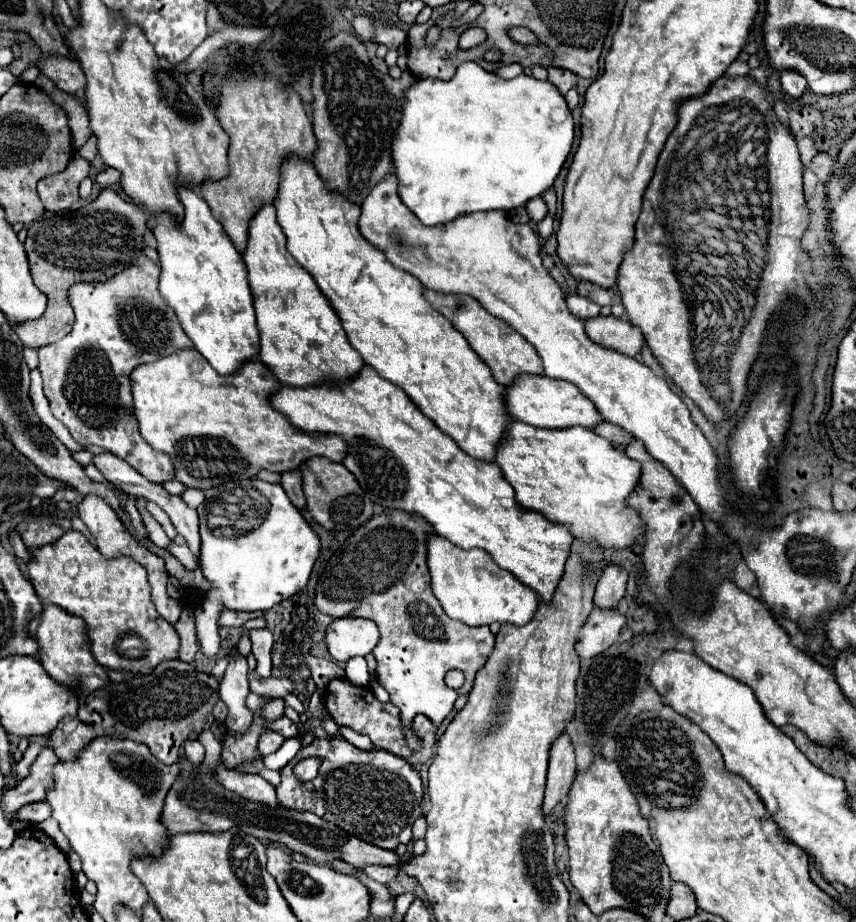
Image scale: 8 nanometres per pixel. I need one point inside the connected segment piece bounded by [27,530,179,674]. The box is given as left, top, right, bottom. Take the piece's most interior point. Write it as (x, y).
(112, 595)

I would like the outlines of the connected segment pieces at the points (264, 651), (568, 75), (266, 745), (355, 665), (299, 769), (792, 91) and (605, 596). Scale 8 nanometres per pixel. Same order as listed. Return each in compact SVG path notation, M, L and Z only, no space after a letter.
M251 630L251 644L253 644L253 656L257 660L255 672L261 678L271 676L271 648L273 648L273 636L269 630Z
M549 66L549 68L547 68L547 72L549 72L549 80L557 86L557 90L559 90L561 94L565 94L565 92L567 92L569 88L573 88L573 86L575 86L575 82L577 82L577 76L575 76L573 72L565 70L565 68Z
M265 728L263 732L261 732L261 742L259 742L259 752L263 754L263 756L267 756L267 754L271 754L271 752L275 752L279 746L283 744L283 736L279 734L279 732L273 732L271 728Z
M357 656L345 664L345 678L357 686L369 686L369 670L365 658Z
M311 757L300 761L293 769L293 772L299 780L313 780L319 772L319 767L321 765L321 759L317 757Z
M783 70L781 72L781 88L791 98L799 98L807 90L807 80L797 74L797 70Z
M607 566L597 582L595 606L601 610L615 610L619 600L625 596L627 572L619 566Z

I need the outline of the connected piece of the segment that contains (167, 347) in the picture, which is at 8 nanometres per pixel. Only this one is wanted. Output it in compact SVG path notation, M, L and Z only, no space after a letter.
M137 254L135 264L117 276L111 276L105 282L79 282L69 288L69 302L75 310L75 324L73 330L55 344L47 344L39 348L39 372L43 376L45 396L49 400L51 412L57 420L61 420L77 444L83 448L99 446L115 456L121 456L127 464L139 470L151 482L165 482L173 480L173 464L171 460L155 452L145 440L141 440L137 420L133 418L133 400L131 400L131 384L129 374L135 366L159 360L169 356L181 348L189 348L191 340L181 328L173 308L165 304L157 290L159 282L159 266L143 254Z

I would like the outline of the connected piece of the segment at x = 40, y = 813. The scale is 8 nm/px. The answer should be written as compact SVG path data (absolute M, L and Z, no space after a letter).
M33 802L21 808L21 812L15 812L13 822L25 822L25 824L37 824L51 816L51 808L47 802Z

